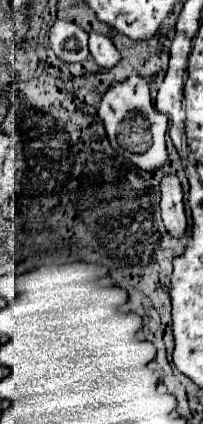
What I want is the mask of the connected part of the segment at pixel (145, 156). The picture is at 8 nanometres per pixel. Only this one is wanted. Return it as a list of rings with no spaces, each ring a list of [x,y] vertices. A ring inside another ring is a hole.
[[[133,72],[127,80],[111,86],[101,98],[97,116],[103,120],[105,134],[119,154],[137,164],[141,170],[155,172],[163,168],[163,164],[167,162],[167,148],[165,148],[167,116],[155,110],[149,96],[149,82],[141,74]]]

